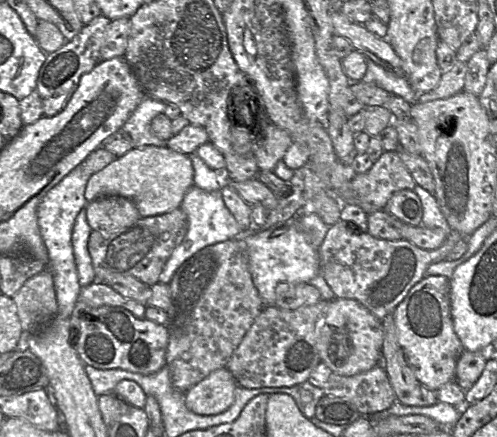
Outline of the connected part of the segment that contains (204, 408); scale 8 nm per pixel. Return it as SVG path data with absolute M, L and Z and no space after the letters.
M227 367L210 373L185 393L187 408L198 415L217 415L235 400L238 384Z

